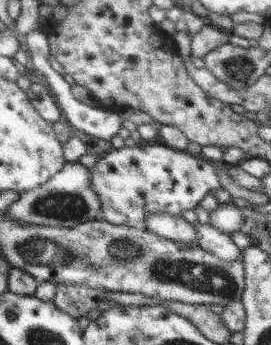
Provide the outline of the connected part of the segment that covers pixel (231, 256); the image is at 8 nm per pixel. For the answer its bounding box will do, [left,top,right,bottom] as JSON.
[181,210,242,262]

